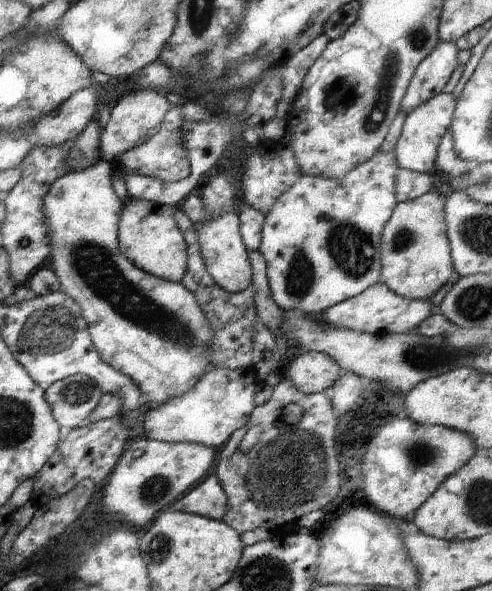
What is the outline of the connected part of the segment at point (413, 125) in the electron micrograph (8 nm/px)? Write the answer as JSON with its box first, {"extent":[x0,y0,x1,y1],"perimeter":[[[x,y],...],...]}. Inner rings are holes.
{"extent":[395,86,456,173],"perimeter":[[[451,86],[438,96],[434,96],[420,104],[416,110],[405,116],[404,126],[395,146],[395,157],[398,166],[418,173],[437,173],[435,160],[437,150],[442,137],[451,128],[452,118],[454,118],[456,98],[452,98]]]}

